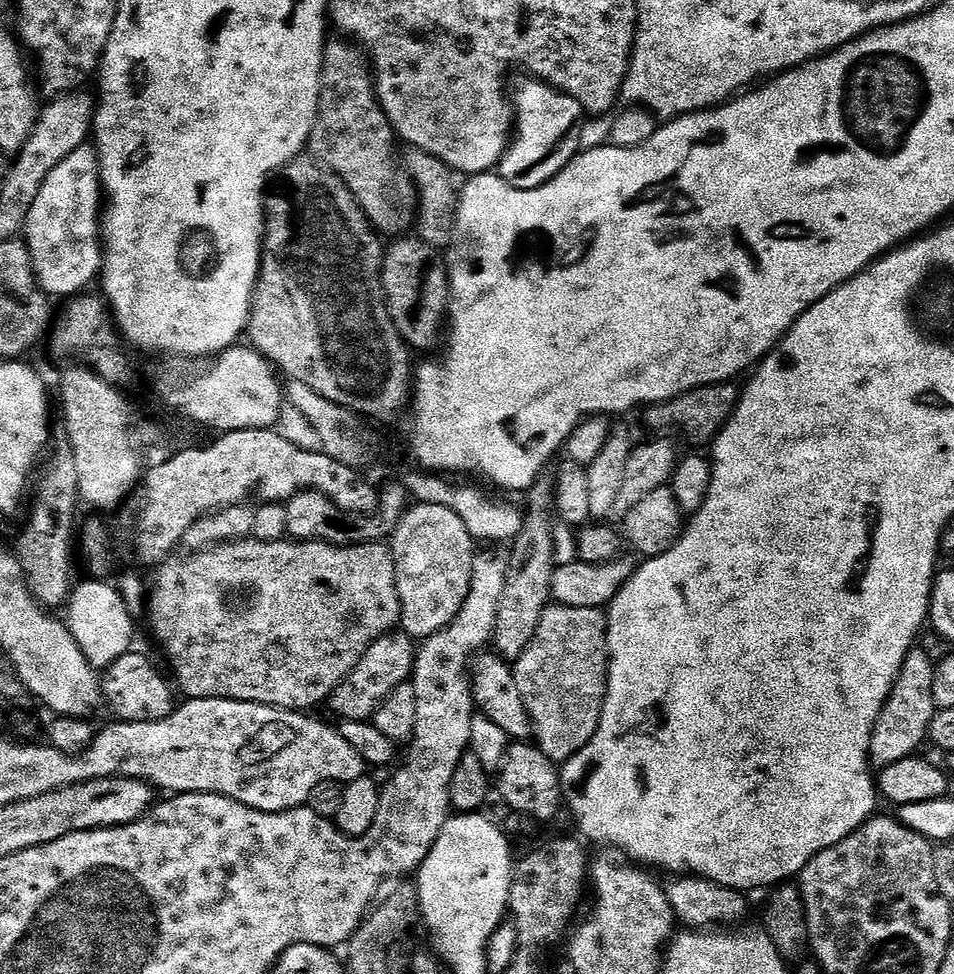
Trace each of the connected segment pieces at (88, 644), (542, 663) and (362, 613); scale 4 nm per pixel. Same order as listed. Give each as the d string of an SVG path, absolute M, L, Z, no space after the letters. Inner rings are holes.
M88 578L85 584L77 583L67 605L67 623L70 625L74 638L82 650L82 654L97 670L109 668L122 654L133 647L132 623L134 617L124 604L115 587L108 582L96 578Z
M553 603L542 614L542 622L538 622L538 630L526 646L526 650L514 661L512 669L514 682L518 682L518 690L522 694L522 702L526 702L528 717L532 719L531 739L537 748L546 754L557 766L562 766L598 730L598 722L602 718L604 699L608 693L608 618L598 608L575 608Z
M285 538L275 540L274 542L262 542L261 540L230 540L226 544L218 544L215 548L205 548L203 552L193 552L191 554L173 554L155 569L156 585L150 588L150 616L152 612L152 632L156 635L156 640L160 643L160 648L164 651L164 656L168 659L168 664L172 667L171 675L174 677L174 684L177 689L180 688L183 694L189 700L205 700L206 698L222 698L223 700L237 700L238 702L254 702L255 704L265 704L271 708L291 708L293 710L316 710L319 704L323 705L332 691L343 682L347 676L358 666L362 654L373 644L379 636L385 636L386 633L393 631L400 624L400 595L396 589L396 567L392 557L392 549L384 542L369 542L366 544L327 544L325 540L293 540Z

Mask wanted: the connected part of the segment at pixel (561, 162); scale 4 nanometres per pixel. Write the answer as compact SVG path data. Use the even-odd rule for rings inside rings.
M531 74L513 75L510 103L514 109L514 135L498 165L498 175L510 186L534 190L555 178L577 155L580 130L586 120L583 106L551 84Z

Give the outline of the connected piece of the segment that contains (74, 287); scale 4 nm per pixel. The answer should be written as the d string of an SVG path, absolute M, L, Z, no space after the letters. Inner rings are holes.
M91 143L78 146L70 158L58 162L54 170L50 170L46 182L42 182L42 190L38 190L38 198L34 198L34 206L30 206L30 214L24 223L22 239L30 250L32 269L40 283L40 289L49 296L71 298L79 296L92 283L97 283L104 266L104 250L102 247L102 185L100 182L100 156Z

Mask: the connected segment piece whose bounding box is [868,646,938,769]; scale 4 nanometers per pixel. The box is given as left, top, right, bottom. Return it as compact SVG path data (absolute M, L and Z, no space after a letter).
M913 647L912 651L906 654L906 658L902 662L902 670L878 714L878 720L874 722L874 730L868 747L871 763L877 769L882 769L886 766L894 766L894 762L902 762L908 756L917 755L921 751L920 743L928 740L928 727L937 711L934 702L934 662L920 647Z

